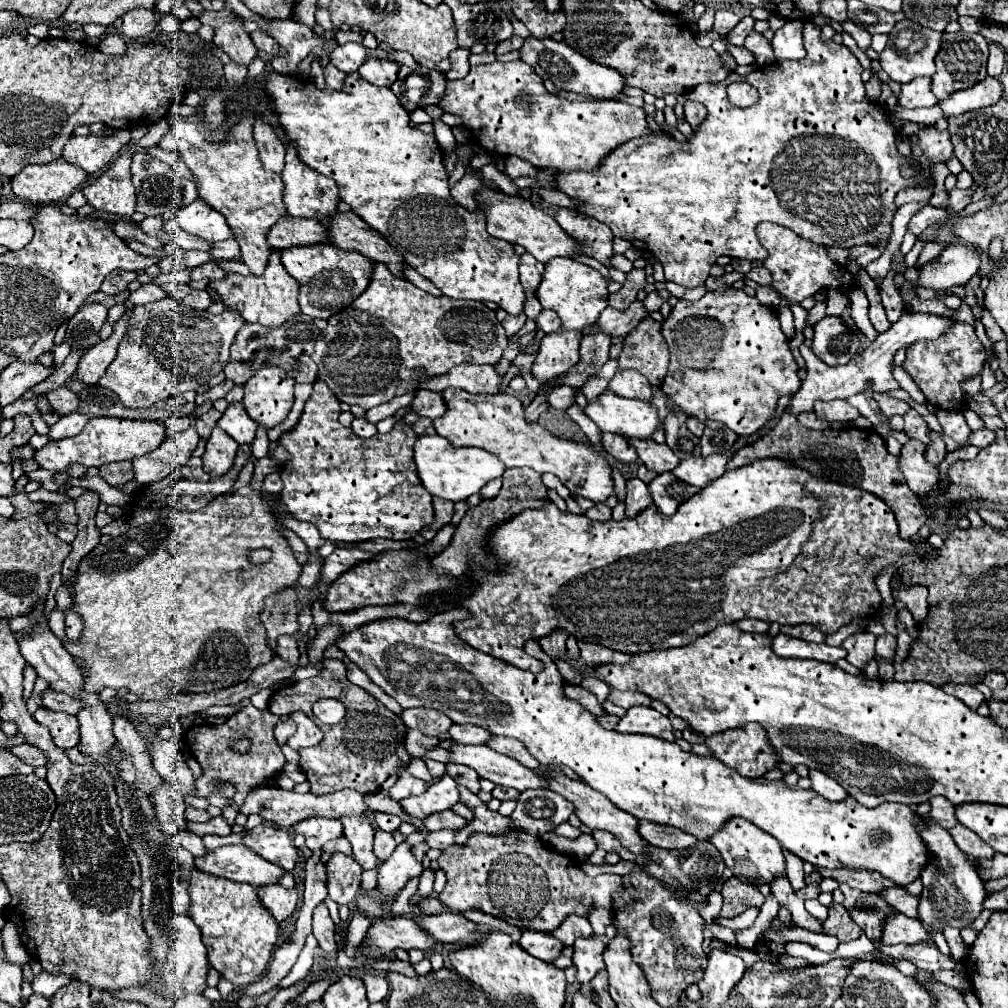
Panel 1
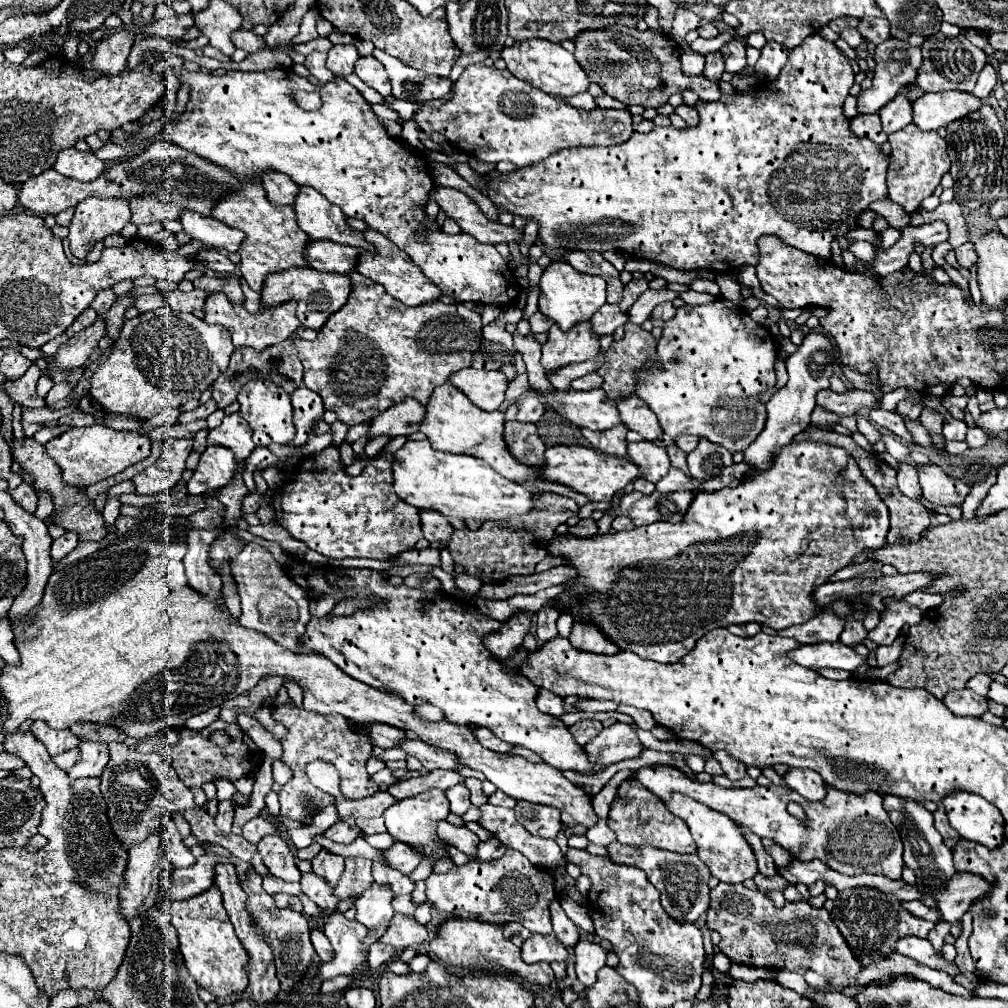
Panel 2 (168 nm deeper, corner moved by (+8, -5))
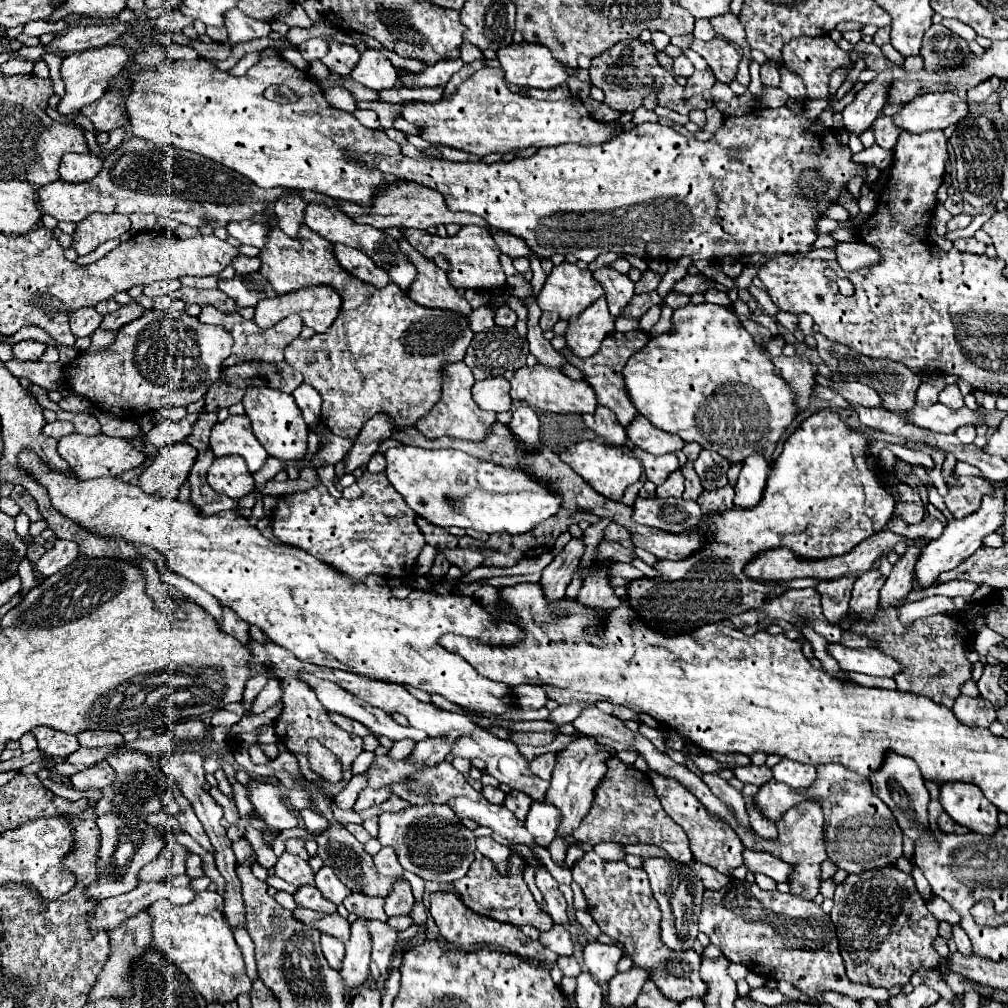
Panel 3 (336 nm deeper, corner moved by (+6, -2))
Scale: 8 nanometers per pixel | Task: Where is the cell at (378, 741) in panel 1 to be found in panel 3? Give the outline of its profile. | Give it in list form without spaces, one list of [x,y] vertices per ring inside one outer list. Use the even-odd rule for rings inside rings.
[[[282,678],[280,686],[282,686],[284,708],[282,708],[280,716],[278,716],[278,720],[274,722],[274,730],[276,730],[278,742],[282,742],[298,758],[300,774],[304,778],[308,778],[308,780],[316,780],[316,776],[318,776],[316,772],[312,772],[312,768],[308,764],[308,740],[314,738],[314,740],[318,740],[324,748],[328,748],[338,758],[338,762],[342,764],[342,780],[344,780],[344,784],[348,784],[350,778],[352,778],[352,772],[350,772],[352,762],[362,752],[362,738],[342,730],[336,724],[332,724],[328,720],[326,708],[318,702],[316,694],[310,690],[310,686],[306,682],[298,680],[298,678]]]

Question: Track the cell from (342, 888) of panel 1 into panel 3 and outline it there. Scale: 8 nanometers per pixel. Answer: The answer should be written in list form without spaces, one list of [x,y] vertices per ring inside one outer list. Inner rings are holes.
[[[302,886],[296,890],[294,894],[294,900],[298,906],[302,908],[310,908],[314,912],[322,912],[322,914],[334,914],[336,912],[336,906],[332,902],[328,902],[322,892],[314,886]]]

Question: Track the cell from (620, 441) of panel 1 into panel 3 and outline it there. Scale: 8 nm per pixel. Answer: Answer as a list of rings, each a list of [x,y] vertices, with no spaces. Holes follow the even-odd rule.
[[[598,404],[594,414],[584,414],[584,422],[590,430],[594,430],[598,436],[602,436],[608,444],[624,444],[626,442],[626,430],[616,420],[614,412],[606,406]]]

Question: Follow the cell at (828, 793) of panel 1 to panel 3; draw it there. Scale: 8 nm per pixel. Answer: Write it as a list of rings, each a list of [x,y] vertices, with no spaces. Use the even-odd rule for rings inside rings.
[[[782,758],[772,768],[772,772],[774,772],[774,778],[778,782],[794,786],[796,790],[808,788],[816,780],[816,768],[814,766],[806,766],[806,764],[800,764],[800,762],[790,762],[786,758]]]

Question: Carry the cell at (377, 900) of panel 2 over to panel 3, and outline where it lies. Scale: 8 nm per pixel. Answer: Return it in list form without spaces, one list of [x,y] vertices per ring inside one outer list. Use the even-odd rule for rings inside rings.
[[[364,918],[352,924],[352,936],[346,942],[346,958],[340,976],[348,988],[358,988],[370,978],[370,934]]]

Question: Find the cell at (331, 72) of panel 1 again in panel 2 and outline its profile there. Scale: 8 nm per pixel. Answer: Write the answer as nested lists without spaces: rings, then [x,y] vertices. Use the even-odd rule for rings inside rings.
[[[320,51],[310,53],[310,55],[306,57],[306,61],[304,61],[306,69],[308,69],[322,85],[324,85],[324,83],[330,83],[330,81],[334,79],[334,73],[328,71],[324,63],[326,63],[326,53],[320,53]]]

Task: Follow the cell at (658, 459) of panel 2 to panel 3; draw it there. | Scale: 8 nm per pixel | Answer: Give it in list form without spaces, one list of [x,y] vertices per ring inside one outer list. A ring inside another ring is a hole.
[[[634,448],[634,456],[642,462],[646,478],[650,482],[654,482],[656,486],[660,486],[674,470],[678,470],[678,458],[676,454],[664,454],[664,456],[654,456],[648,454],[640,448]]]

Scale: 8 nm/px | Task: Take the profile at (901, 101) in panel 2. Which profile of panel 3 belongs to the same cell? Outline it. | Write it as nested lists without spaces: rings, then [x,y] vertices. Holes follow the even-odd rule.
[[[878,116],[872,124],[872,130],[874,130],[874,138],[876,138],[876,144],[882,146],[884,150],[892,150],[896,146],[896,140],[898,140],[898,134],[900,134],[900,128],[896,128],[892,124],[892,118],[890,116]]]

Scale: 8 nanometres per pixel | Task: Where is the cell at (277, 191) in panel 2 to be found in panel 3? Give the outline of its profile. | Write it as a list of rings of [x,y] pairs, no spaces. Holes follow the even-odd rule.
[[[290,194],[290,196],[282,196],[276,204],[274,204],[274,212],[276,212],[276,222],[280,226],[280,230],[290,236],[290,238],[298,238],[298,230],[304,224],[304,210],[306,210],[306,202],[298,196],[298,194]]]

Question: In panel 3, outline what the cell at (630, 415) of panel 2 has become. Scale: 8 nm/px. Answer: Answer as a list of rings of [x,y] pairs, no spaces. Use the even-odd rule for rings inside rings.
[[[636,416],[634,422],[626,428],[626,434],[638,448],[650,454],[668,454],[684,448],[684,440],[680,436],[662,432],[654,428],[646,418],[640,416]]]

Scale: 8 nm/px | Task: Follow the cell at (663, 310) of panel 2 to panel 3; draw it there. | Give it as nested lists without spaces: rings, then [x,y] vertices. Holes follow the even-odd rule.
[[[674,290],[666,296],[666,304],[670,306],[670,308],[682,308],[682,306],[686,306],[686,304],[690,304],[690,296],[686,296],[686,294],[674,294]]]

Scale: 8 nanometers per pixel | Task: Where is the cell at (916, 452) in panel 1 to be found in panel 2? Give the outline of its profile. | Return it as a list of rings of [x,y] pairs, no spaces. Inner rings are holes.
[[[920,465],[918,481],[922,495],[936,505],[962,505],[972,487],[970,481],[946,477],[944,471],[936,465]]]

